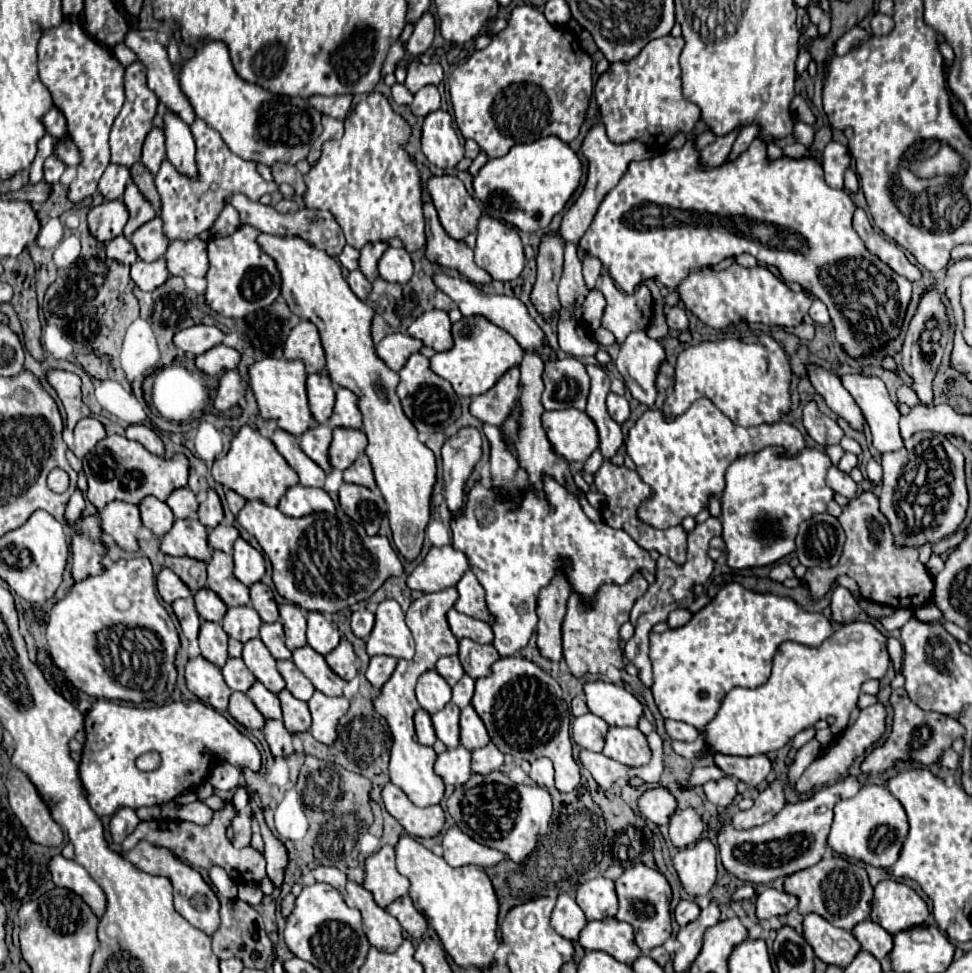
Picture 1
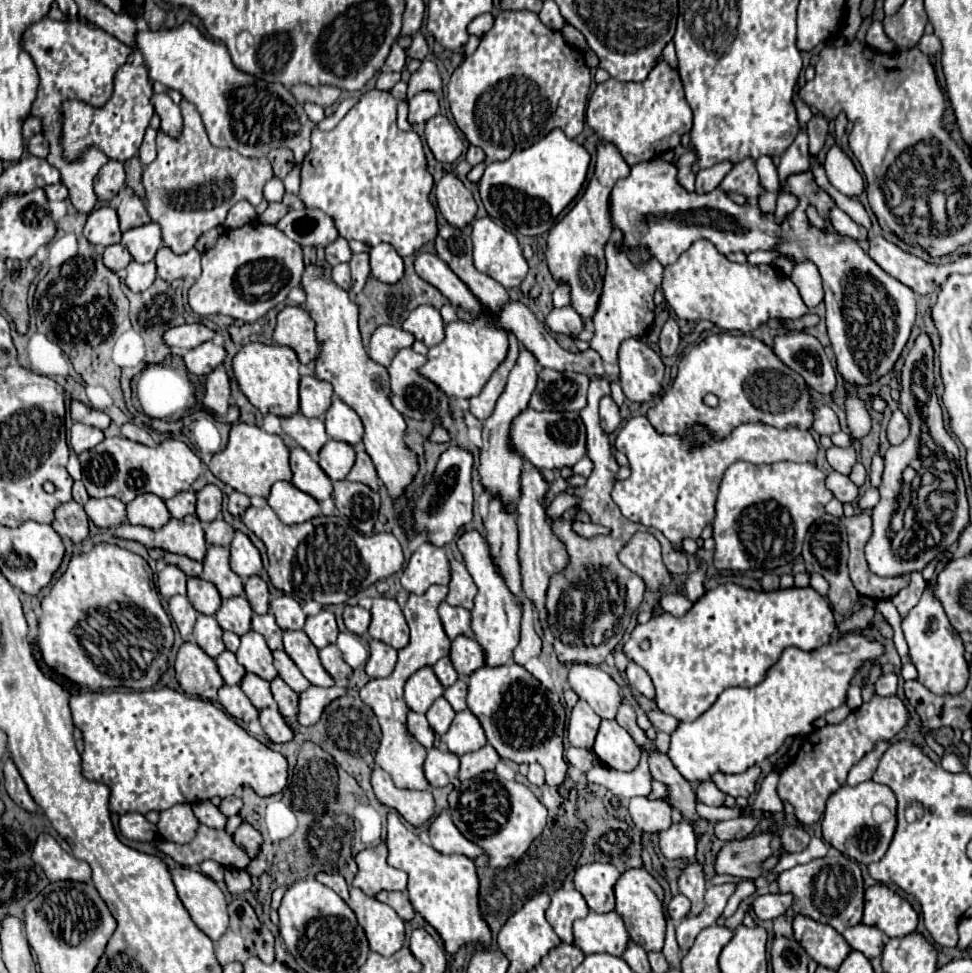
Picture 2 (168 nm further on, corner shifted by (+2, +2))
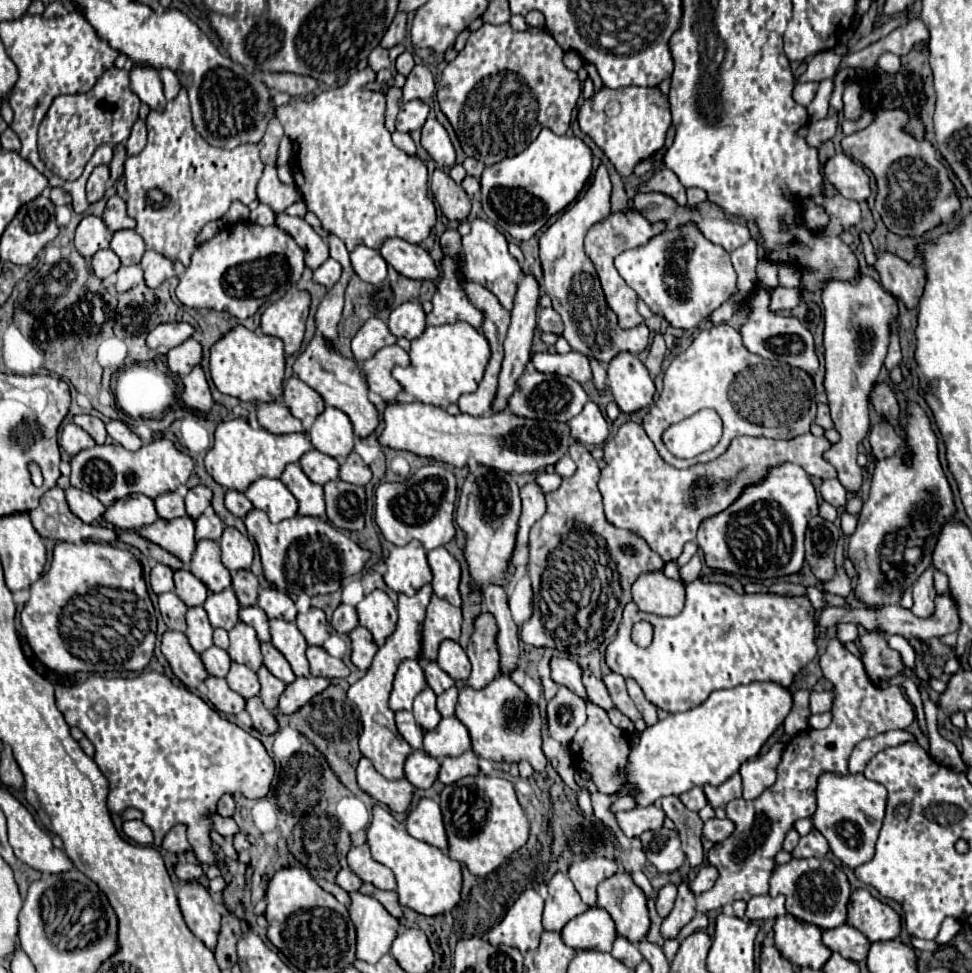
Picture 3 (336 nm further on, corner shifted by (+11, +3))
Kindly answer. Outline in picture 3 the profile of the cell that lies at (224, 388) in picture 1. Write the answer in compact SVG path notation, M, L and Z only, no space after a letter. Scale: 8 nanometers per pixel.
M195 366L187 376L181 378L181 382L183 382L181 402L193 410L209 412L213 406L213 398L201 366Z

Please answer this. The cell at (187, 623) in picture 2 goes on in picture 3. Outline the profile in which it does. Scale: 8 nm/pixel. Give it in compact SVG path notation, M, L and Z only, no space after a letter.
M175 592L159 594L159 610L161 610L163 622L167 624L169 630L185 632L185 612L187 612L187 606L179 600L179 596Z

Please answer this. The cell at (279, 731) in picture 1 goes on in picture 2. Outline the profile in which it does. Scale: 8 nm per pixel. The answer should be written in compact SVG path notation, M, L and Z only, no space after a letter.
M264 709L260 711L260 723L264 733L274 743L290 743L292 741L292 729L286 725L284 717L278 709Z

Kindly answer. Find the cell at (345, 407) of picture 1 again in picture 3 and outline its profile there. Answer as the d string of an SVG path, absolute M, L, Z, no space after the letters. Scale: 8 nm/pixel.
M327 406L323 414L317 416L313 428L309 430L309 438L315 450L335 460L345 460L355 444L351 420L347 418L347 414L331 406Z

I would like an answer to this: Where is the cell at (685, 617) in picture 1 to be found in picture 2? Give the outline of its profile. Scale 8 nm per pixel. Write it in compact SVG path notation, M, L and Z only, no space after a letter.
M664 593L664 595L660 597L658 605L660 605L666 613L670 613L670 615L674 615L674 617L682 617L682 615L692 607L692 603L690 603L684 595L680 595L680 593Z

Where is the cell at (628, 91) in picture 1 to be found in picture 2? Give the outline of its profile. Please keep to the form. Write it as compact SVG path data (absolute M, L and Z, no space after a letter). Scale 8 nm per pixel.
M658 59L650 75L640 83L618 79L600 83L588 101L586 119L600 139L618 147L628 165L650 161L664 151L674 149L680 143L680 137L692 129L692 111L684 99L680 73L664 59Z

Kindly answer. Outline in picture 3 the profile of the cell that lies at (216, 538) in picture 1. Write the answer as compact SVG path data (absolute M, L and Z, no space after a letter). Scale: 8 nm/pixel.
M209 506L197 520L195 520L195 540L219 540L223 534L223 520L215 514L215 510Z

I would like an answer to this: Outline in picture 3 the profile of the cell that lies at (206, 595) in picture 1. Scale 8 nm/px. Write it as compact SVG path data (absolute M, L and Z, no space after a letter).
M175 570L175 590L187 606L201 606L207 600L207 586L189 570Z

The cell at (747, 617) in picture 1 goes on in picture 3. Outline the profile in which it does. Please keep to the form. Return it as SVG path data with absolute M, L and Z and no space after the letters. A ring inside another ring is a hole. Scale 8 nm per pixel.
M695 580L687 584L687 600L681 614L673 618L663 618L655 614L641 612L635 602L629 602L623 610L619 630L615 640L605 648L605 662L611 672L623 678L633 678L645 698L661 710L685 712L699 706L709 698L711 692L721 688L735 688L739 684L751 682L775 682L783 688L791 686L797 672L801 672L817 654L815 646L815 620L813 606L807 598L783 598L775 594L743 594L739 596L729 586L705 584ZM645 620L653 626L653 642L647 648L637 646L631 640L631 628L635 622Z

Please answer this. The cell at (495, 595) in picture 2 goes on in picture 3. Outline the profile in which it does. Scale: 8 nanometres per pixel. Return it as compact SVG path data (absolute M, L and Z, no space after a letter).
M481 612L475 620L475 632L467 644L467 656L471 660L471 676L463 680L463 686L473 690L483 690L499 674L499 652L495 644L497 626L491 614Z

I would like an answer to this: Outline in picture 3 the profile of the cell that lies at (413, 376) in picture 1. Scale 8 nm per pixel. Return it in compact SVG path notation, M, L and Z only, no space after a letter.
M397 344L381 348L373 358L361 364L369 390L377 392L385 402L393 402L401 392L399 382L391 376L393 366L409 366L409 354Z

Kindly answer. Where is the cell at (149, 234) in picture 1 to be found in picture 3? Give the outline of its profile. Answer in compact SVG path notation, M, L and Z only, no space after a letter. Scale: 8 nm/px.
M119 230L113 234L111 250L119 256L123 266L131 266L131 264L141 262L145 244L143 244L143 238L139 238L139 234L135 230Z

